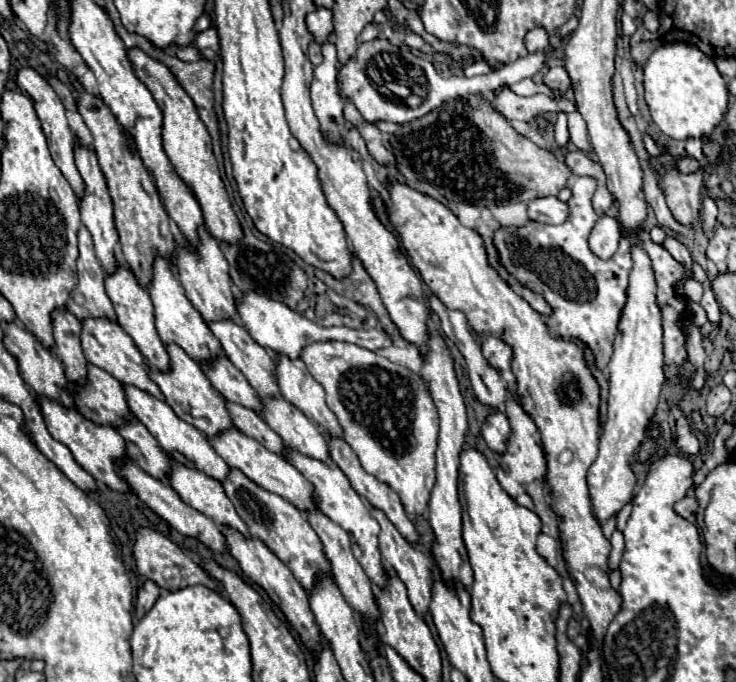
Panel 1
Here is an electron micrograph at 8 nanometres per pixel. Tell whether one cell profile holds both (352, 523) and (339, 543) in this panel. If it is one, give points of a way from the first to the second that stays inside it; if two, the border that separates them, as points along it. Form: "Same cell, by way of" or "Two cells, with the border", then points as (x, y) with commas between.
Two cells, with the border (318, 508), (331, 521), (340, 525), (349, 533), (353, 555), (359, 561), (367, 577), (372, 581), (372, 586), (375, 588)

